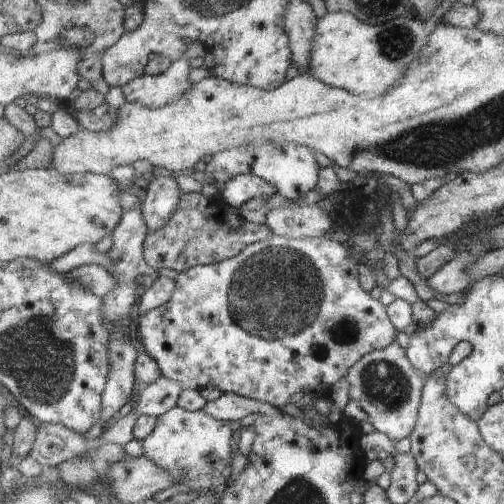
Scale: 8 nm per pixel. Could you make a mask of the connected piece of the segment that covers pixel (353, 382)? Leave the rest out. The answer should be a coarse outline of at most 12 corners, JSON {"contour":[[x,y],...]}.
{"contour":[[394,342],[347,373],[346,418],[410,438],[425,380]]}

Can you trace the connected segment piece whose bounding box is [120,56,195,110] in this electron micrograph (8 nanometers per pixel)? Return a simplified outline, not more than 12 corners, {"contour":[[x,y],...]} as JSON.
{"contour":[[183,56],[167,72],[120,87],[127,101],[165,108],[191,92]]}

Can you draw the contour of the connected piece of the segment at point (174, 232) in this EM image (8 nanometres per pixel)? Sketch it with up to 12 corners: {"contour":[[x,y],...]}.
{"contour":[[183,193],[147,235],[152,268],[180,274],[274,235],[223,200]]}

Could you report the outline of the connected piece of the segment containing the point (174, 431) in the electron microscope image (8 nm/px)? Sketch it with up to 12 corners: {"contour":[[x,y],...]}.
{"contour":[[178,404],[144,455],[209,496],[231,484],[233,428]]}

